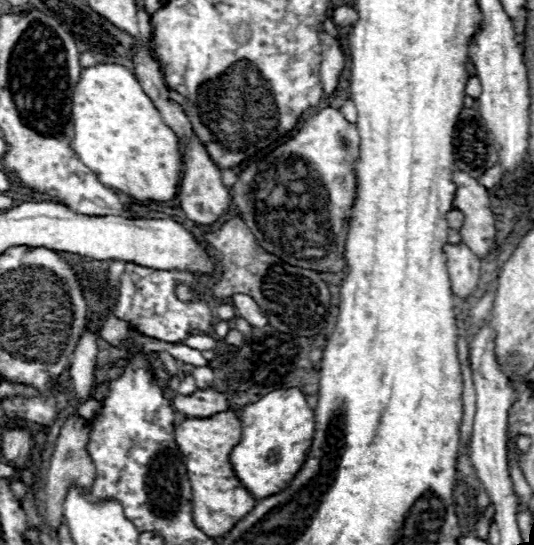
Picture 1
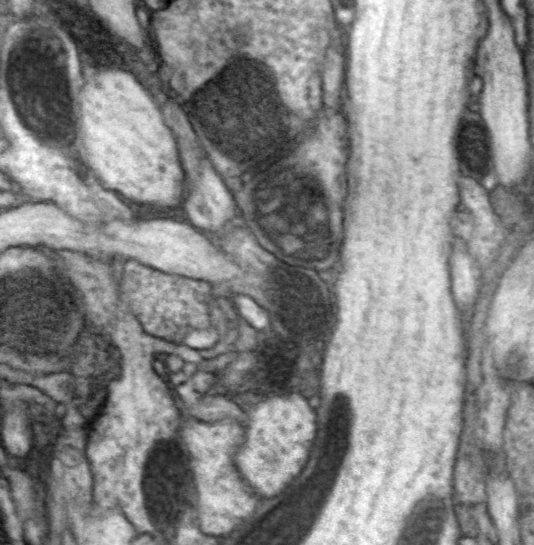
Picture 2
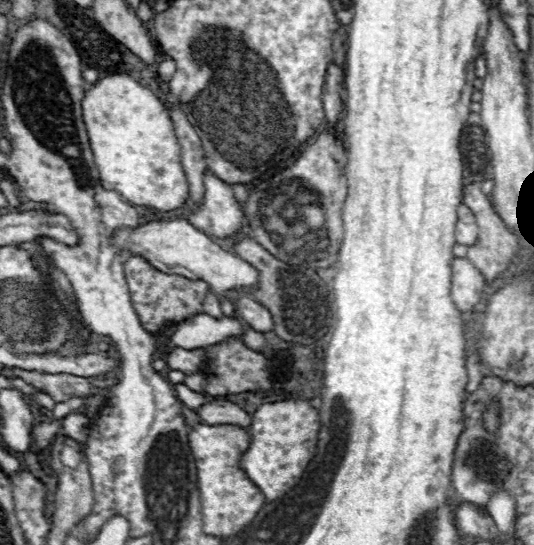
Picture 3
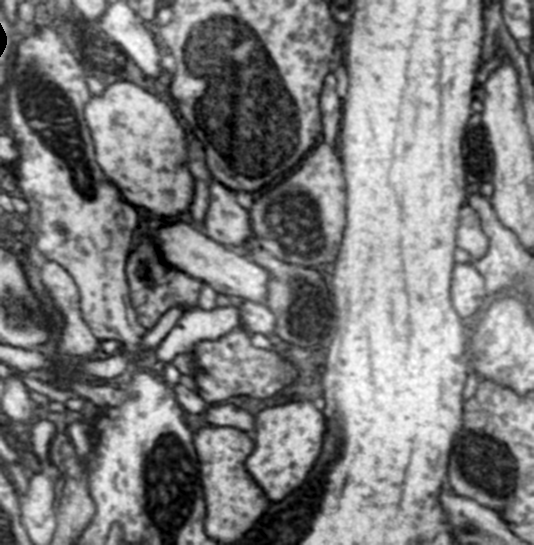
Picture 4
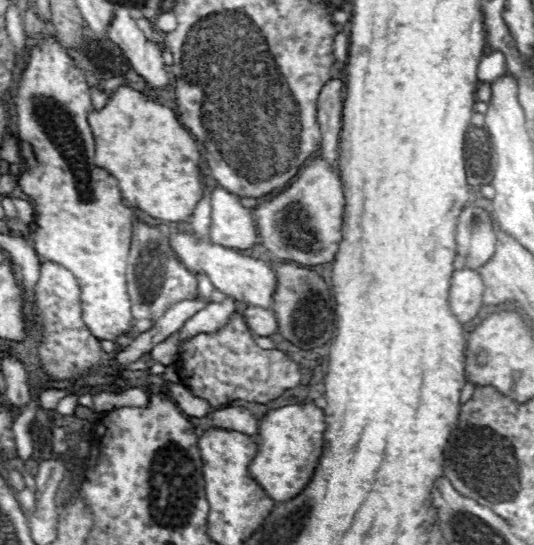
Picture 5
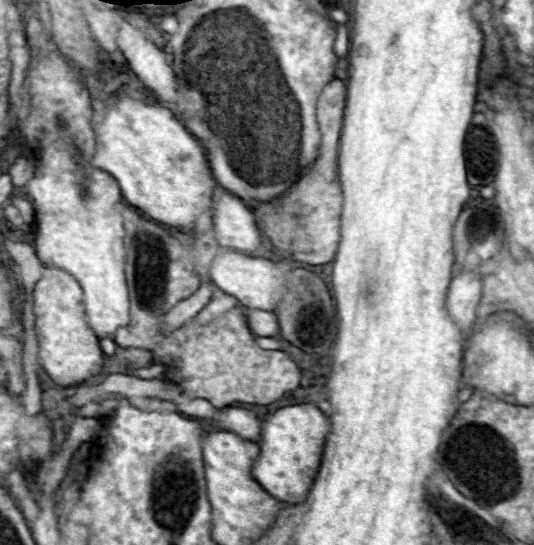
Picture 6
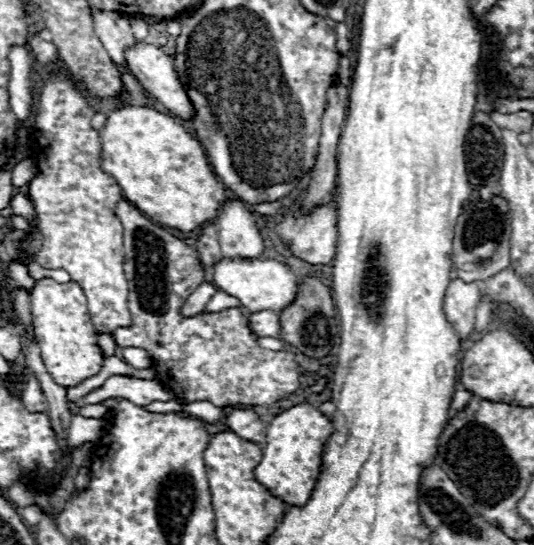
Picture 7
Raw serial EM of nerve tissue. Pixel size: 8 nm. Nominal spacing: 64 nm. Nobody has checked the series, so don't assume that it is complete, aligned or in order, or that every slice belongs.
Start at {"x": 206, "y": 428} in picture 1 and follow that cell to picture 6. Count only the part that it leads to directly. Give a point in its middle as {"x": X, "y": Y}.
{"x": 241, "y": 510}

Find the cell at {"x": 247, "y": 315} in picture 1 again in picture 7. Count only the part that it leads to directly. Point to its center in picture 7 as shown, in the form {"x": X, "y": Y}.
{"x": 265, "y": 324}

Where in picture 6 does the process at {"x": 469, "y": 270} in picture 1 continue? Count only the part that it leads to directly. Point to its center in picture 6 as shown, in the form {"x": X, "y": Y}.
{"x": 464, "y": 296}

